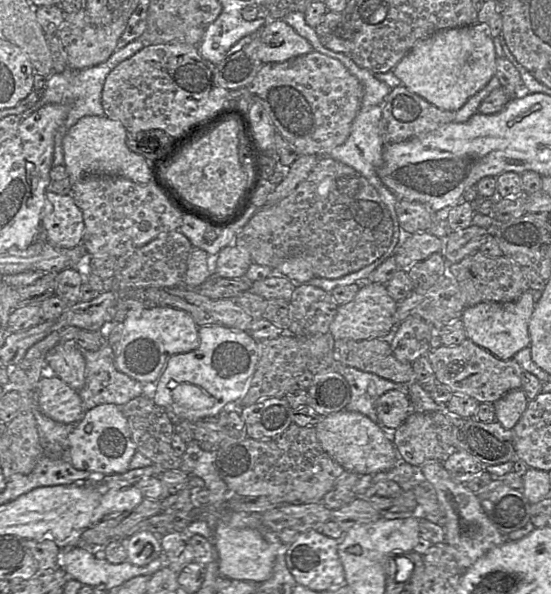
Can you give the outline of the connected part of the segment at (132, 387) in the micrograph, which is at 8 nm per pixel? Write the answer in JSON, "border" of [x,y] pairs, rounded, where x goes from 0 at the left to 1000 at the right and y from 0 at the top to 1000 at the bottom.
{"border":[[[192,571],[176,591],[145,591],[154,606],[154,646],[142,662],[154,694],[183,680],[207,680],[221,685],[250,667],[263,667],[276,673],[281,645],[261,645],[214,625],[207,611],[205,586]]]}

